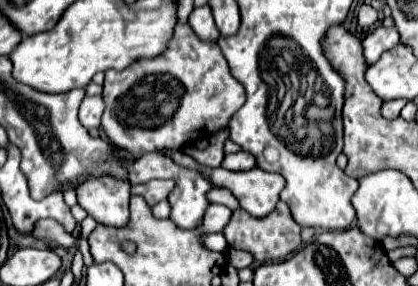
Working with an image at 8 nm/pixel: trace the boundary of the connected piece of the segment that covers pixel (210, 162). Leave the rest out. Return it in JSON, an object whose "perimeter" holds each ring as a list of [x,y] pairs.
{"perimeter":[[[224,128],[211,136],[211,142],[209,142],[209,146],[207,146],[205,150],[197,150],[193,144],[189,144],[189,146],[183,148],[183,152],[191,154],[197,162],[215,168],[215,166],[219,166],[221,160],[223,160],[223,154],[225,154],[224,143],[228,138],[228,129]]]}

